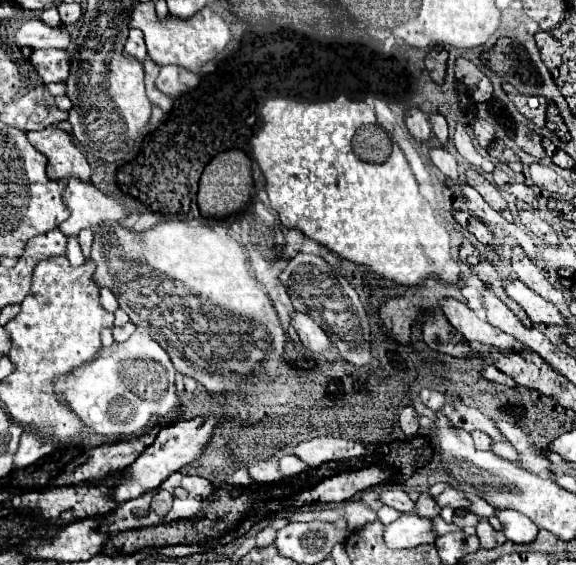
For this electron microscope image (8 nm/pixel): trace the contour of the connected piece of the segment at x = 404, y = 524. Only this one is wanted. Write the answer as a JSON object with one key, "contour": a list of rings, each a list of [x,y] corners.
{"contour":[[[404,514],[394,524],[386,526],[384,540],[390,548],[414,548],[420,544],[434,544],[438,534],[434,532],[432,520],[424,520],[422,516]]]}

